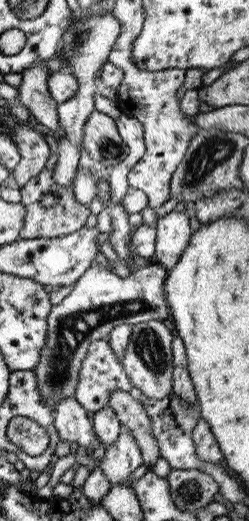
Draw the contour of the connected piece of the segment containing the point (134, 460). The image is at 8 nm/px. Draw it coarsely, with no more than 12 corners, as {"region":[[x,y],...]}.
{"region":[[121,428],[98,467],[111,485],[130,484],[142,464],[135,438]]}

